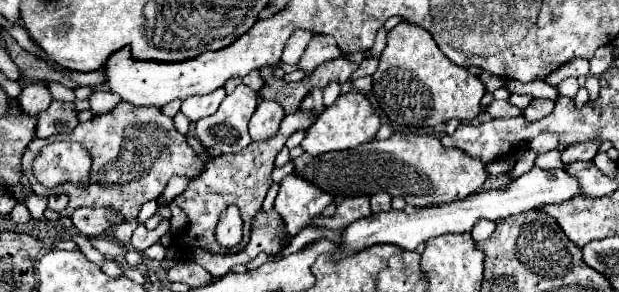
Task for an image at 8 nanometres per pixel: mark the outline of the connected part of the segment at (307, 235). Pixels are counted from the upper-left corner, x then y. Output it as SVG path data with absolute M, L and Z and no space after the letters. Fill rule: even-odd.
M313 226L305 227L292 239L287 247L285 247L277 256L273 258L273 260L279 261L284 257L287 257L288 255L299 251L305 245L321 238L330 240L339 239L342 231L344 231L344 229L330 230L326 228L316 228Z

